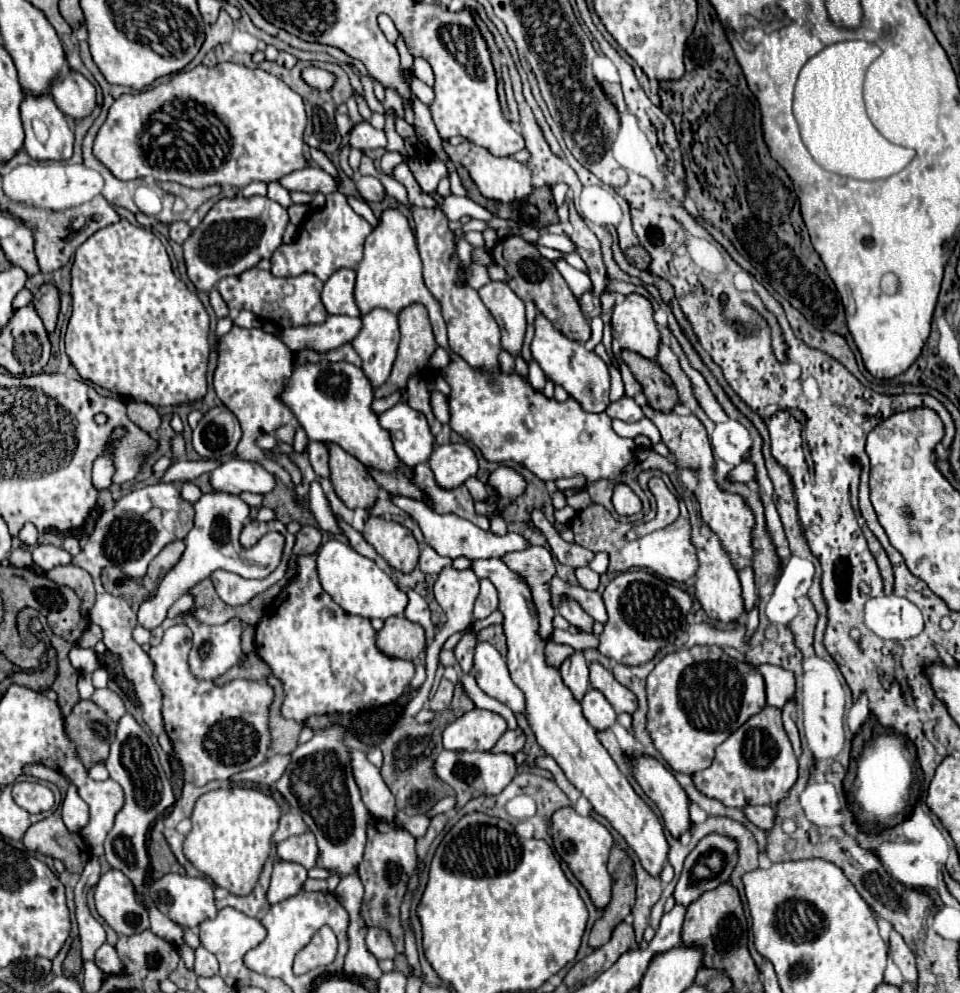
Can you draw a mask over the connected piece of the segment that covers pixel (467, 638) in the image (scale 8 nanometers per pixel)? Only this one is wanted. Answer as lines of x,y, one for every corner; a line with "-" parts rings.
469,626
463,632
463,638
459,640
459,644
455,646
455,658
457,658
457,662
459,662
459,666
465,674
469,674
471,668
473,668
473,648
475,648
475,644
477,644
477,636
471,632
471,626

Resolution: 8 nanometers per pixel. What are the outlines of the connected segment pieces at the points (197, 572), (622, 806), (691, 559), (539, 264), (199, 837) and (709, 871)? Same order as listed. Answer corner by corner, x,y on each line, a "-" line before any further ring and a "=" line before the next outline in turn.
219,490
205,492
199,498
199,502
195,502
195,526
189,532
189,536
185,538
187,548
185,548
179,564
163,578
157,594
139,606
139,612
137,612
139,626
143,626
147,630
157,628
163,622
171,604
179,596
183,596
191,586
195,586
197,582
207,578
217,568
231,570
243,578
265,578
277,568
277,564
281,560
281,550
277,550
277,554
275,552
253,554
251,550
241,548
239,534
241,534
245,522
249,520
249,514
251,514
251,508
237,494
229,494
229,492
219,492
=
501,558
473,560
471,570
479,578
491,580
493,586
497,588
499,602
501,602
499,612
503,614
501,626
509,648
507,666
513,682
523,690
527,698
527,722
535,732
539,746
561,766
561,770
571,780
571,784
593,804
595,812
605,816
609,824
637,852
637,856
641,858
641,866
653,878
659,878
669,852
663,826
655,816
655,812
641,800
641,796
633,790
629,780
621,774
609,752
601,746
595,728
587,724
581,712
581,704
577,700
571,700
571,692
567,692
567,686
559,676
559,670
547,664
543,648
551,638
539,636
539,616
527,582
517,572
507,568
507,564
503,564
=
659,470
643,472
643,474
639,476
639,480
643,482
645,494
647,494
647,498
651,500
651,510
642,520
649,521
656,515
657,505
655,498
653,498
653,494
649,492
649,486
647,486
649,478
653,478
653,476
663,478
663,482
671,488
671,492
676,495
679,501
679,518
677,518
671,526
667,526
667,528
663,528
663,530
655,530
655,532
651,532
651,534
639,538
637,542
625,542
625,534
634,524
621,524
621,522
615,520
601,504
591,504
591,506
587,506
585,510
581,510
581,512
575,514
575,518
569,522
569,528
571,528
573,534
575,534
575,544
585,546
585,548
589,548
591,552
605,550
605,552
609,554
609,570
611,570
611,572
627,572
629,568
635,566
635,568
647,568
647,570
651,570
651,572
655,572
655,574
659,574
659,576
663,576
663,578
671,578
671,580
675,580
675,582
687,582
689,578
695,578
695,572
697,572
697,568
699,568
697,548
695,548
695,544
691,544
689,512
687,512
687,508
685,508
685,502
683,502
681,497
676,493
677,490
673,488
669,476
663,474
663,472
659,472
=
507,236
495,244
495,248
491,250
491,256
495,258
495,264
503,266
505,272
509,274
511,290
521,300
533,300
541,310
541,314
547,316
567,338
579,340
579,342
587,342
591,338
591,326
583,316
577,304
577,298
573,296
571,288
567,286
559,270
553,266
553,262
549,262
537,252
535,244
523,240
521,236
=
227,786
211,790
195,802
191,822
193,828
185,838
183,852
187,860
211,878
217,886
233,894
249,894
259,878
259,872
271,852
271,834
277,828
281,810
273,796
255,788
=
715,832
707,834
703,840
699,840
699,844
691,850
691,854
685,858
685,866
683,872
679,876
679,882
675,886
675,900
683,906
689,906
693,900
697,900
703,892
717,888
719,884
727,882
731,872
737,866
739,860
739,852
737,852
739,844
735,844
733,838
729,836
719,836

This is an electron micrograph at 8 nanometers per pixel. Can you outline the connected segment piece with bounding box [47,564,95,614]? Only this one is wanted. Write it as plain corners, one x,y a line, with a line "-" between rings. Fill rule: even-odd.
69,564
69,566
57,566
53,570
47,572
47,576
63,586
69,586
77,592
77,596
81,598
83,606
83,614
89,612
89,608
95,604
95,588
93,588
93,580
91,576
87,576
87,572
83,572
83,568

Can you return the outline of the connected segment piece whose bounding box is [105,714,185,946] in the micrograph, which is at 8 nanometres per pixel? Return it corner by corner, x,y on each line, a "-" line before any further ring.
131,714
121,716
119,724
117,724
117,740
111,744
111,754
105,762
111,780
119,782
123,792
125,792
125,804
119,810
113,828
109,830
107,838
105,838
105,858
107,862
121,870
125,876
131,878
135,890
139,894
143,894
145,898
145,906
151,918
151,930
169,940
175,946
183,946
183,926
175,924
169,916
163,916
163,912
159,912
159,908
155,908
155,904
151,904
151,900
147,900
147,890
145,890
145,876
147,876
147,868
149,868
149,856
147,856
147,832
151,828
151,824
155,822
155,818
159,814
163,814
169,806
173,806
175,796
171,790
171,782
167,780
161,764
159,764
159,756
153,748
153,742
149,740
149,734
137,724
137,720

